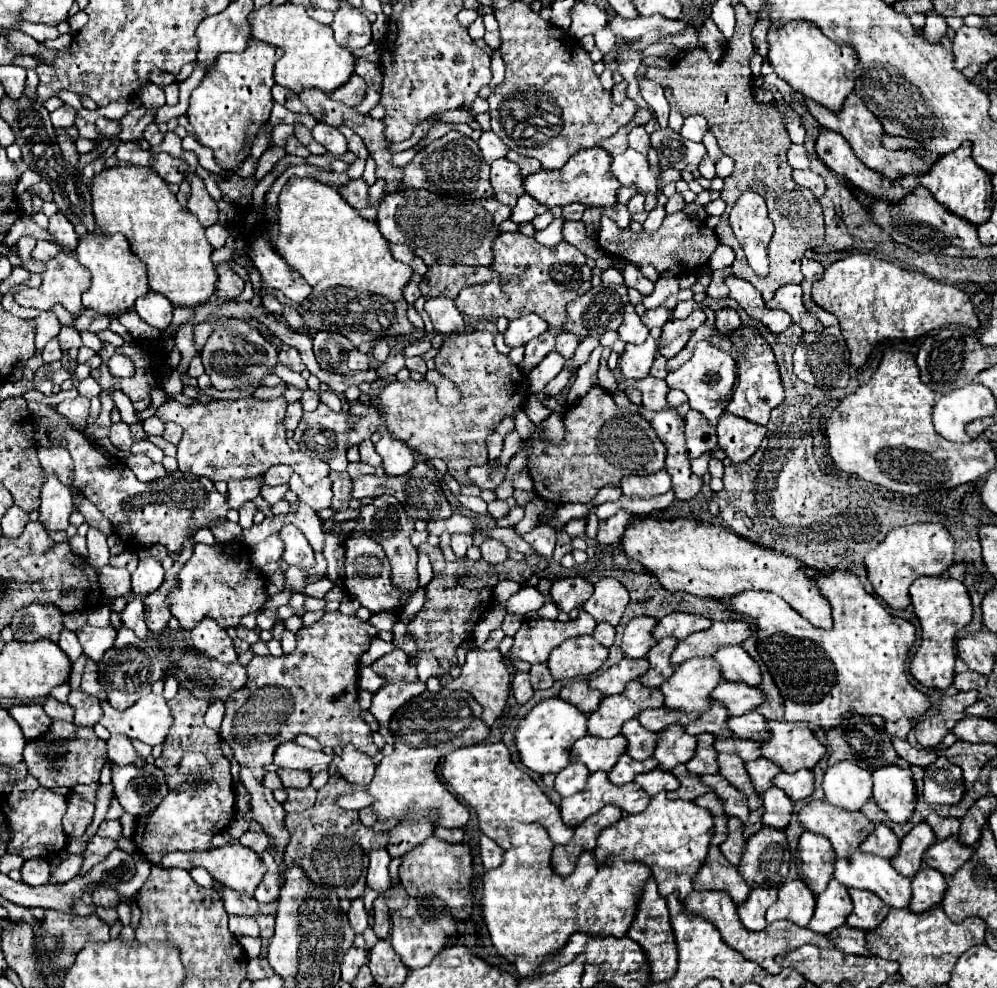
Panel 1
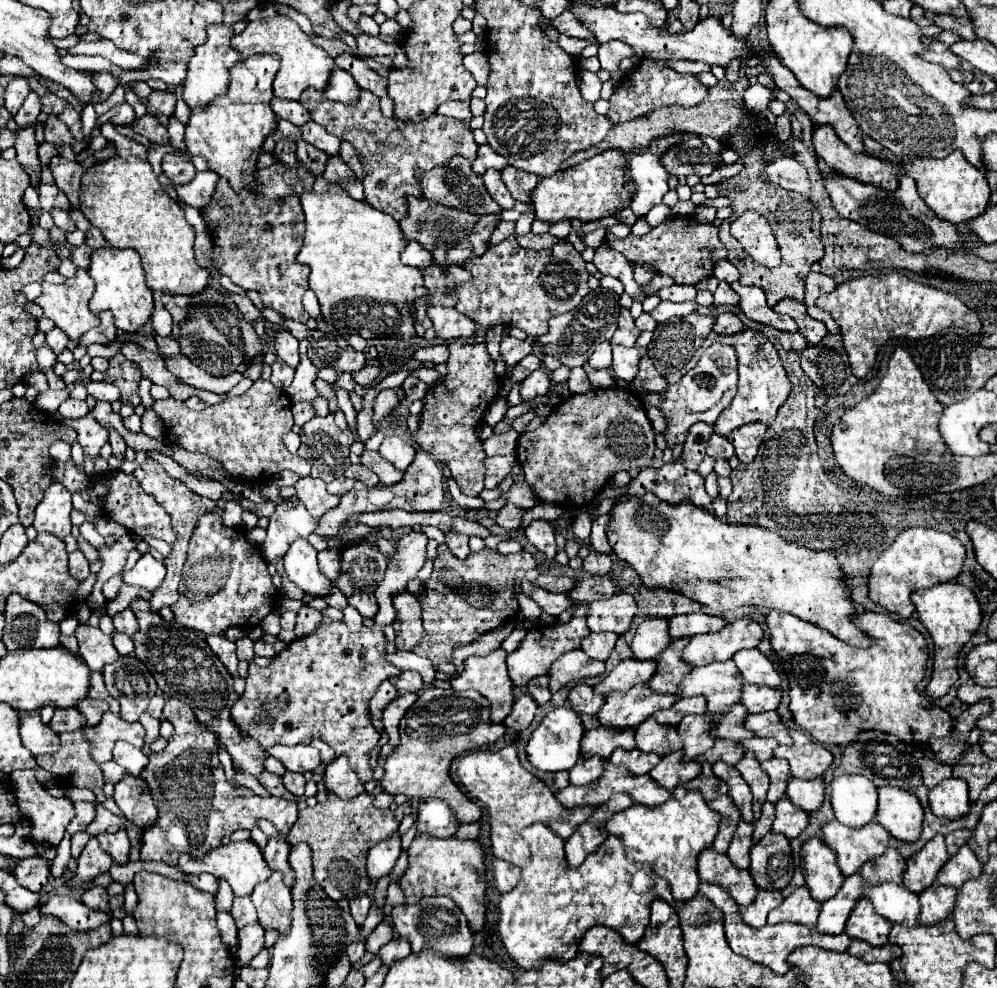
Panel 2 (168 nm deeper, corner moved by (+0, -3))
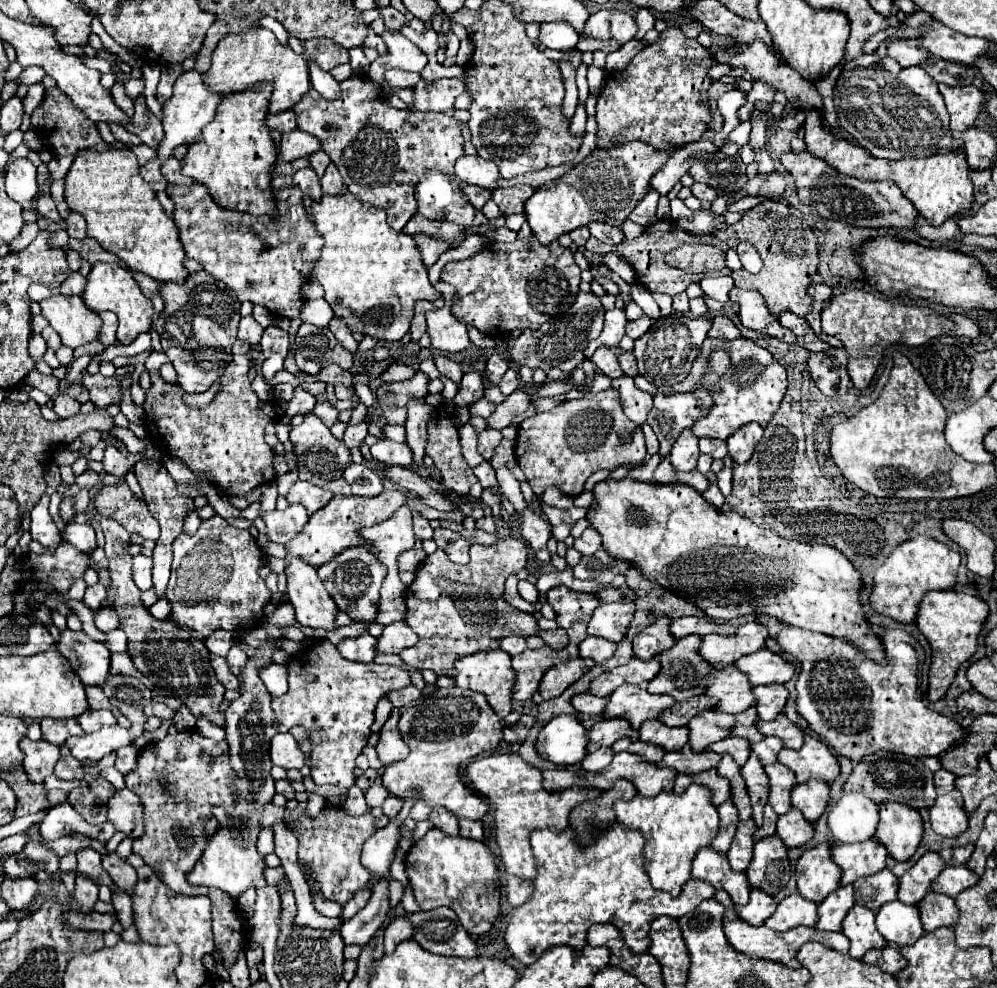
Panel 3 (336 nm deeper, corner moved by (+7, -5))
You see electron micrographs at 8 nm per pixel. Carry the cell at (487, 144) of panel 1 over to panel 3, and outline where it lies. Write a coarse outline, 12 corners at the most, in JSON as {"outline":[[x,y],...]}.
{"outline":[[461,156],[455,174],[465,184],[491,188],[497,166],[481,156]]}

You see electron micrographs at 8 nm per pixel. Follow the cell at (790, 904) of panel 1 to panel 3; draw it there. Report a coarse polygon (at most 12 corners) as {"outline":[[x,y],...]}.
{"outline":[[801,894],[779,902],[765,926],[787,932],[815,926],[817,904]]}

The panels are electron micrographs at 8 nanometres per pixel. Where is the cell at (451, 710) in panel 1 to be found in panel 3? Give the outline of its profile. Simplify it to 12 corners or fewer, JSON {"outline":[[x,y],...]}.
{"outline":[[439,688],[401,710],[405,760],[383,772],[399,798],[457,818],[489,804],[461,768],[503,738],[473,690]]}

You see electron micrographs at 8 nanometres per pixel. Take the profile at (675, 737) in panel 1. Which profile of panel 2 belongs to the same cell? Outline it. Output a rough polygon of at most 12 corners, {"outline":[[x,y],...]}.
{"outline":[[704,714],[684,716],[676,726],[682,762],[704,754],[714,738]]}

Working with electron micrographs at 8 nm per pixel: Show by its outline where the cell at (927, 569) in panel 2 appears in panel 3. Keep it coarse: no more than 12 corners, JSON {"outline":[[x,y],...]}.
{"outline":[[917,536],[875,574],[871,606],[915,622],[929,590],[955,586],[959,552]]}

